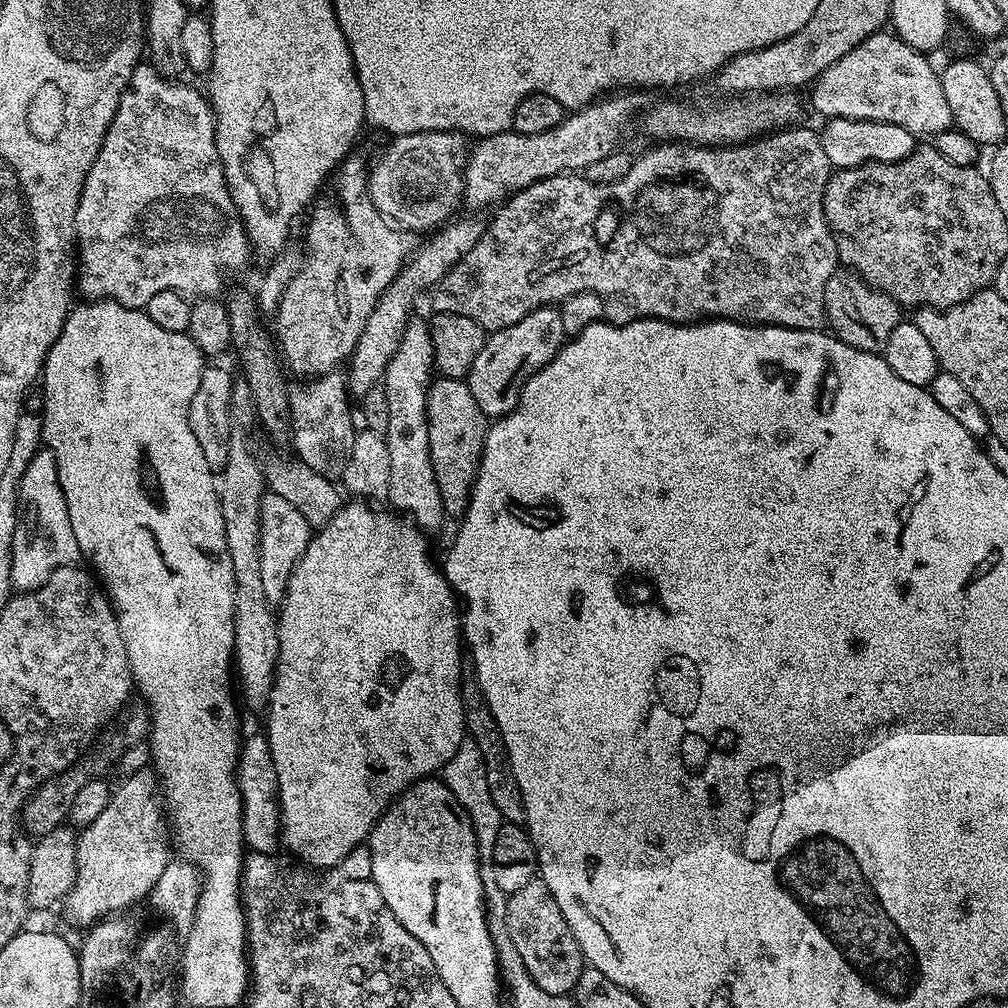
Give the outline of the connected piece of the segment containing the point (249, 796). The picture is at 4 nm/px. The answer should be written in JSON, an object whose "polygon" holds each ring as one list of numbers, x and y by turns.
{"polygon":[[267,735,252,736,243,741,240,758,236,762,236,781,242,798,242,830,245,845,254,852,277,851,282,844,280,823,280,791,276,788,278,770,274,770,274,758,270,754]]}

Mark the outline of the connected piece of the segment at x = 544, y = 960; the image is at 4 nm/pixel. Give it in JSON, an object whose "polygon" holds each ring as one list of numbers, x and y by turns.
{"polygon":[[531,880,522,886,522,890,508,893,506,930,510,930,514,950,518,950,530,978,534,978,546,994,566,996,575,993,586,961,562,910,558,910,558,902,554,902,554,894,550,894,550,886,546,886,544,880]]}

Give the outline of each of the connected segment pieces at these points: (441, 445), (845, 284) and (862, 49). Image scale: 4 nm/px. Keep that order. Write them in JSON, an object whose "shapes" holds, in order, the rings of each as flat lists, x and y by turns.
{"shapes":[[[447,378,433,379,428,387,428,433,430,434,430,458,434,466,434,478,438,482,438,494,442,494,445,513,449,517,463,517,468,509,468,499,472,496,472,487,476,484,476,472,480,468,480,459,484,453,486,434,490,427,489,417,484,415,482,406,470,394,470,386,464,380]],[[838,270,826,282,824,291,824,315,831,335,836,336,846,346,854,346,858,350,875,352,884,351,884,337,894,326,902,323,902,309,885,292,870,287,851,270]],[[888,30,876,32,866,42,854,46,846,58,838,58,830,70,826,70,811,85,812,108,820,116,831,118,841,116,857,122,886,122,902,126,917,138,932,138,937,132,953,127,950,106,946,103,946,94,942,94,940,72,932,69,929,57,916,51,906,41]]]}

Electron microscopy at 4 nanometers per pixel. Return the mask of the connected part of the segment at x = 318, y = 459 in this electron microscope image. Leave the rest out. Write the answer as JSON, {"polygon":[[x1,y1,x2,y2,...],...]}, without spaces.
{"polygon":[[333,370,301,384,304,384,301,388,293,387,288,393,291,447,296,447,295,455,310,466,310,470,322,474,327,480,339,481,346,470,346,462,350,462,350,450,354,450,358,431,357,425,352,425,354,408,348,405,350,393,345,373]]}

